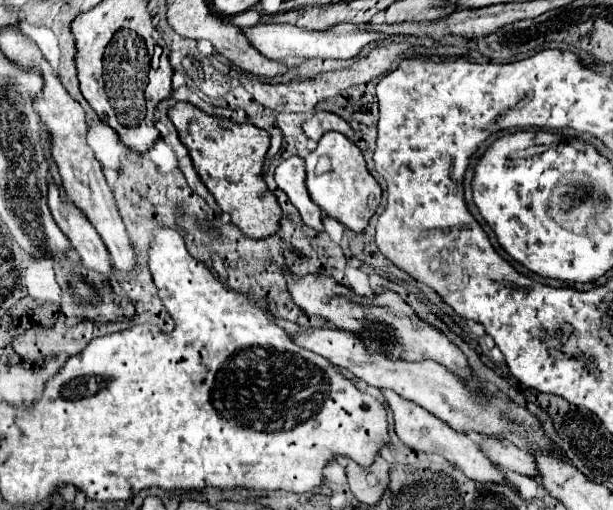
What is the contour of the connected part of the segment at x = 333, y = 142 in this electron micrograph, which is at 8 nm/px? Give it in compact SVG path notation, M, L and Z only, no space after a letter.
M330 131L318 141L318 149L306 159L306 187L312 201L328 215L352 229L362 233L368 227L370 217L376 213L382 197L382 187L370 175L360 149L344 135Z

